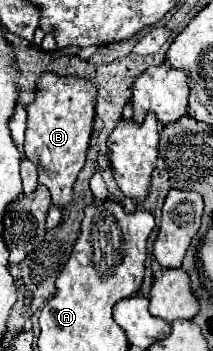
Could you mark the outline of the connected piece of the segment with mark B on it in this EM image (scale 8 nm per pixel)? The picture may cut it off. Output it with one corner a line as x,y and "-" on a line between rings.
43,73
37,81
37,99
27,105
23,151
39,169
39,183
51,191
51,203
63,209
73,199
73,183
85,165
95,117
95,85
91,79
57,77

